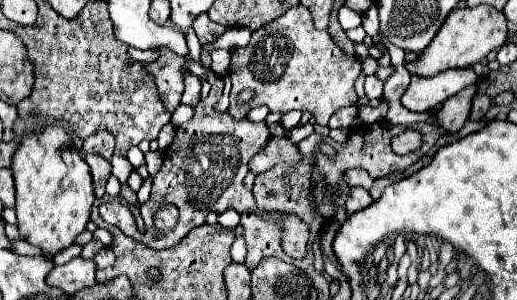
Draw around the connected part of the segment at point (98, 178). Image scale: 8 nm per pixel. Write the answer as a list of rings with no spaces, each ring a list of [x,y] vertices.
[[[85,154],[85,162],[89,164],[91,168],[91,176],[93,176],[93,188],[95,188],[95,196],[101,198],[105,194],[105,184],[107,184],[107,178],[111,174],[111,164],[101,158],[101,156],[91,156],[91,154]]]

